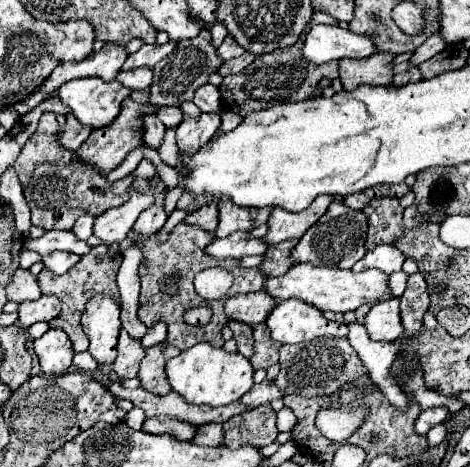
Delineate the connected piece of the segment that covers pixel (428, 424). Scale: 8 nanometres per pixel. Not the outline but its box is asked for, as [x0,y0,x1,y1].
[416,408,450,434]

